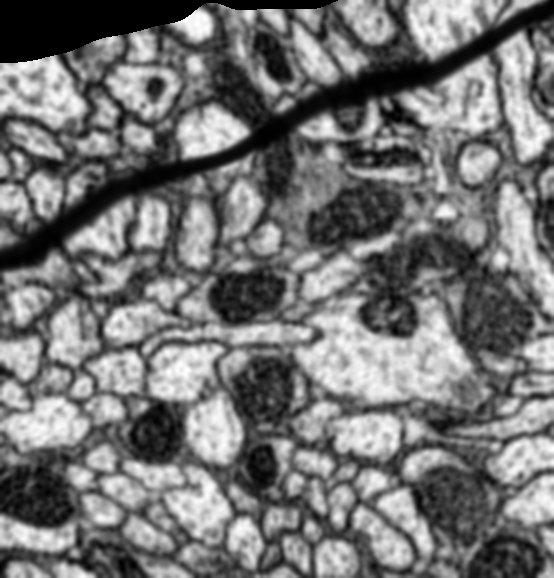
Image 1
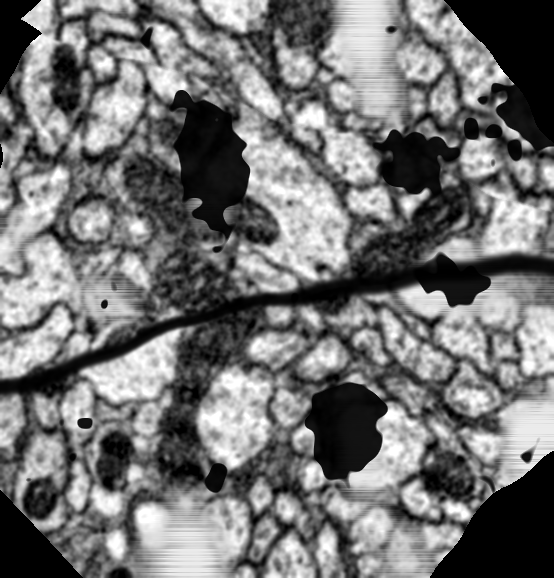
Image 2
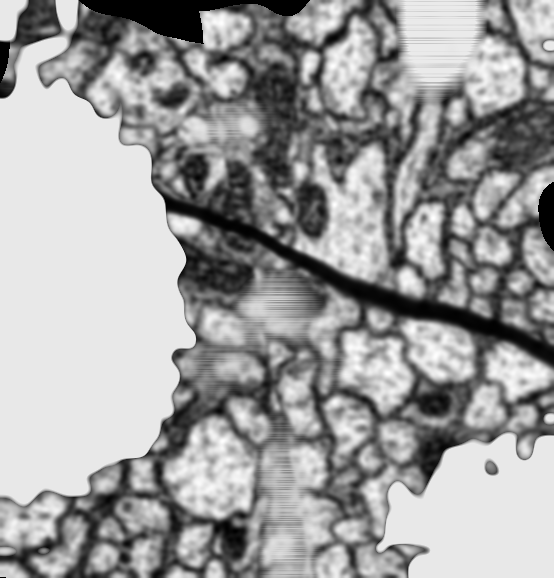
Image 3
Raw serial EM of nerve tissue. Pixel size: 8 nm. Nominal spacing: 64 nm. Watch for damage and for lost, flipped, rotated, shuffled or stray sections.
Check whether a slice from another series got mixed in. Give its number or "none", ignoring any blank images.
none

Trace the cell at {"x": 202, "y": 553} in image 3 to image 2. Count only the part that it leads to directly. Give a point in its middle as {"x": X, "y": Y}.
{"x": 416, "y": 500}

